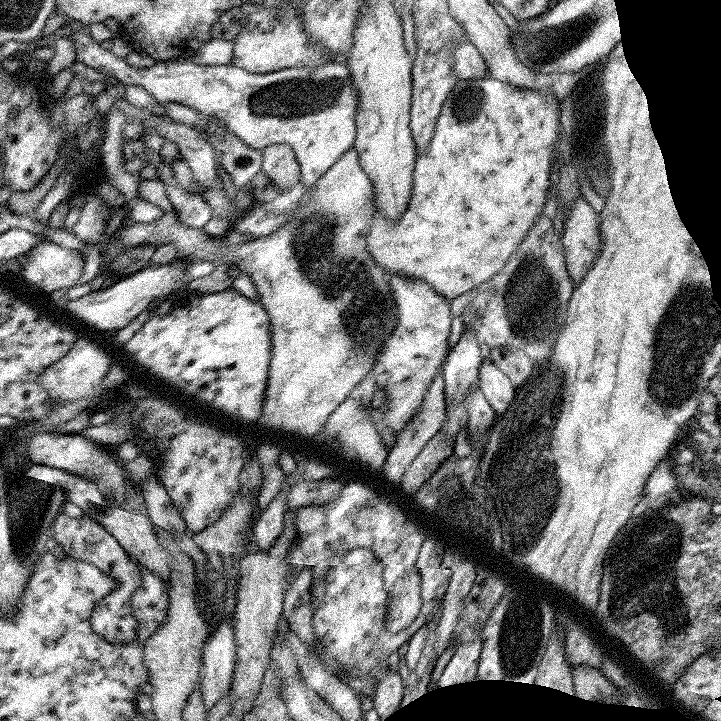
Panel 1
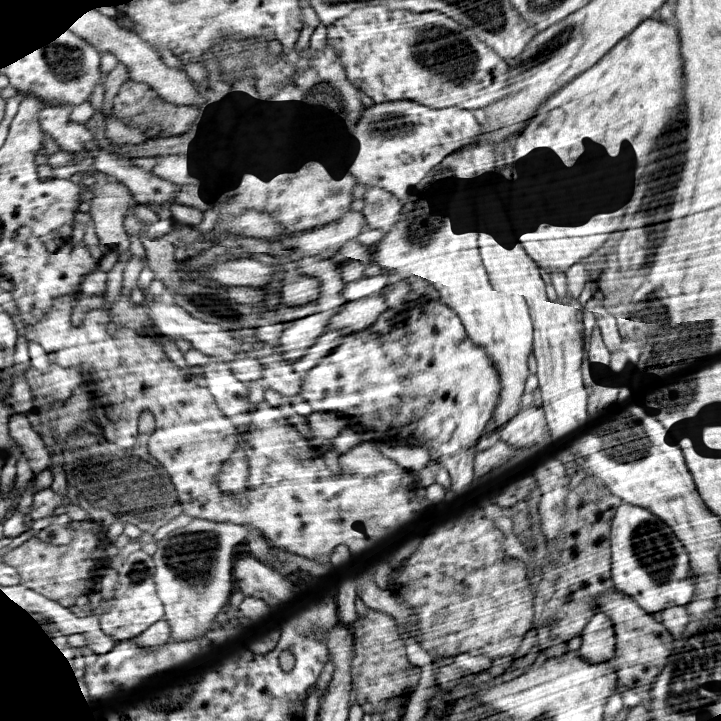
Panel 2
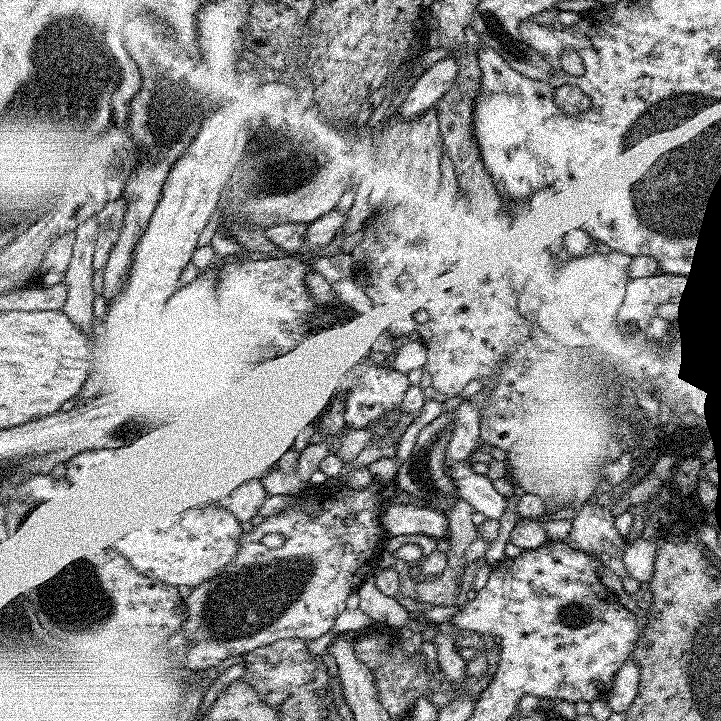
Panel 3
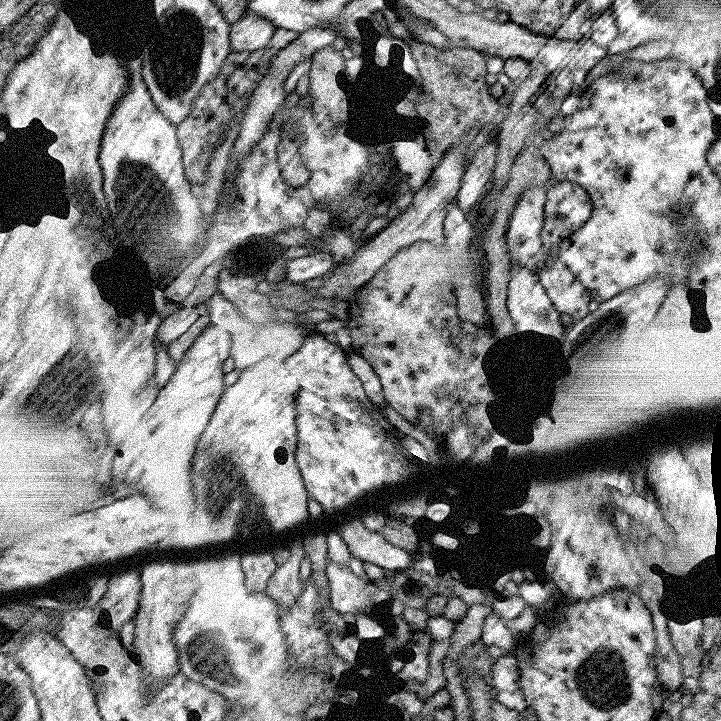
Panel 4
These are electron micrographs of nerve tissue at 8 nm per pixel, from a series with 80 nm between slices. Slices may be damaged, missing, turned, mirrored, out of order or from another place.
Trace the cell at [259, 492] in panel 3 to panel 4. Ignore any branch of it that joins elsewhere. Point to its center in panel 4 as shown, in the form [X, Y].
[259, 566]

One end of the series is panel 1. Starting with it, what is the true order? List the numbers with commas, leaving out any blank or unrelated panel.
1, 4, 2, 3

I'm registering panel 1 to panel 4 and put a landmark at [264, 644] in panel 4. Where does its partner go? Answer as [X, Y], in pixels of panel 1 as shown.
[254, 116]

